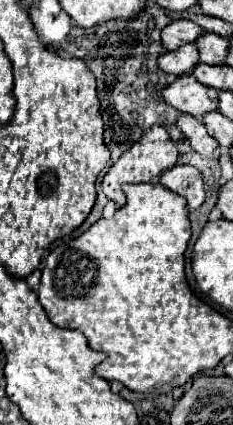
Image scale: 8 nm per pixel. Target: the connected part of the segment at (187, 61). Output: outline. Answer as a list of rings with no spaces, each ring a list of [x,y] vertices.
[[[189,43],[187,47],[179,47],[179,51],[165,51],[159,55],[159,69],[171,75],[183,75],[193,71],[199,63],[199,53],[195,55],[195,45]]]

